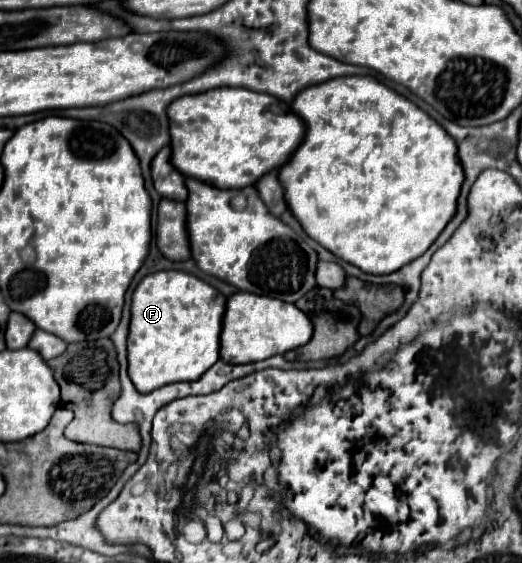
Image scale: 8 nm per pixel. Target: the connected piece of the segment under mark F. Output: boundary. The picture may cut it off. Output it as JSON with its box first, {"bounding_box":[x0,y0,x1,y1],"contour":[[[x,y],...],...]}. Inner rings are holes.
{"bounding_box":[128,271,226,393],"contour":[[[156,271],[146,275],[132,295],[132,319],[128,327],[128,375],[140,393],[150,393],[176,381],[194,381],[220,359],[220,329],[226,297],[184,271]]]}

